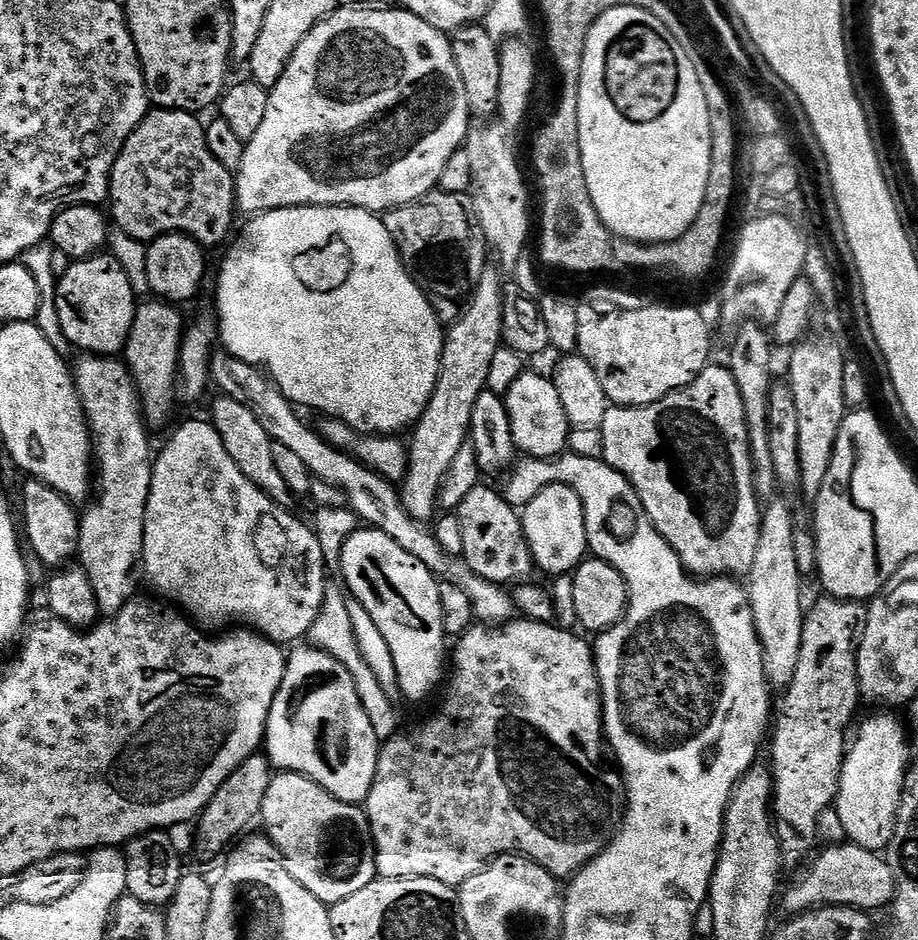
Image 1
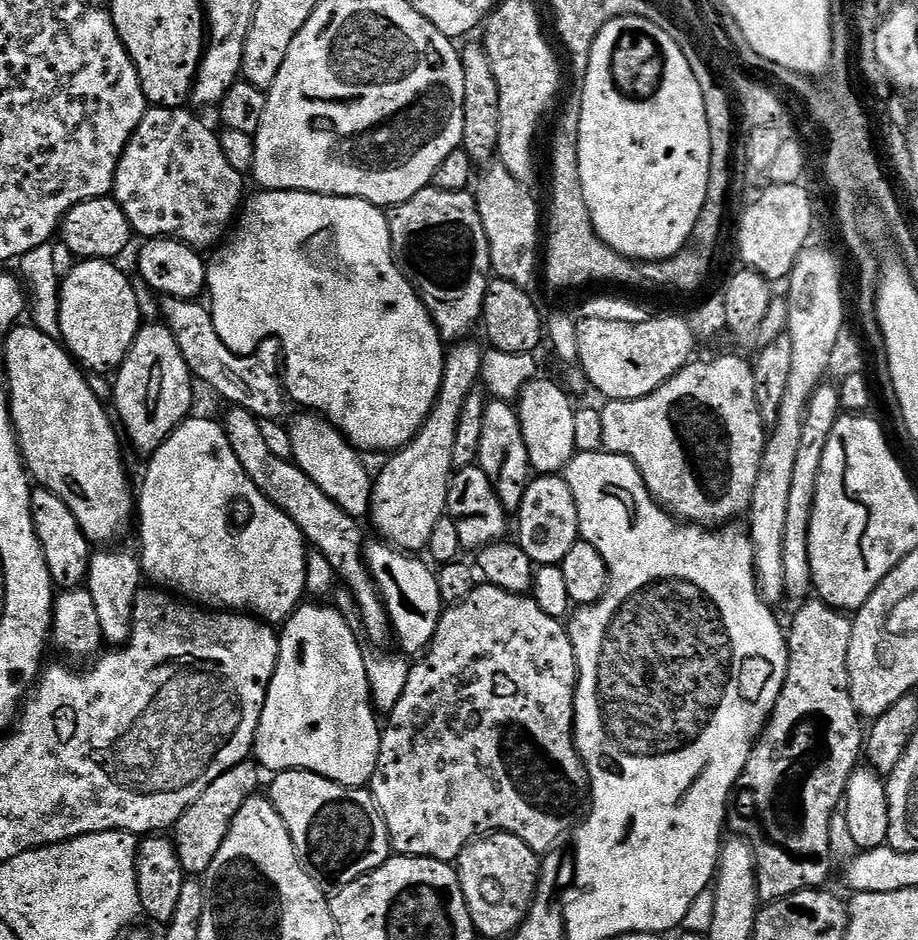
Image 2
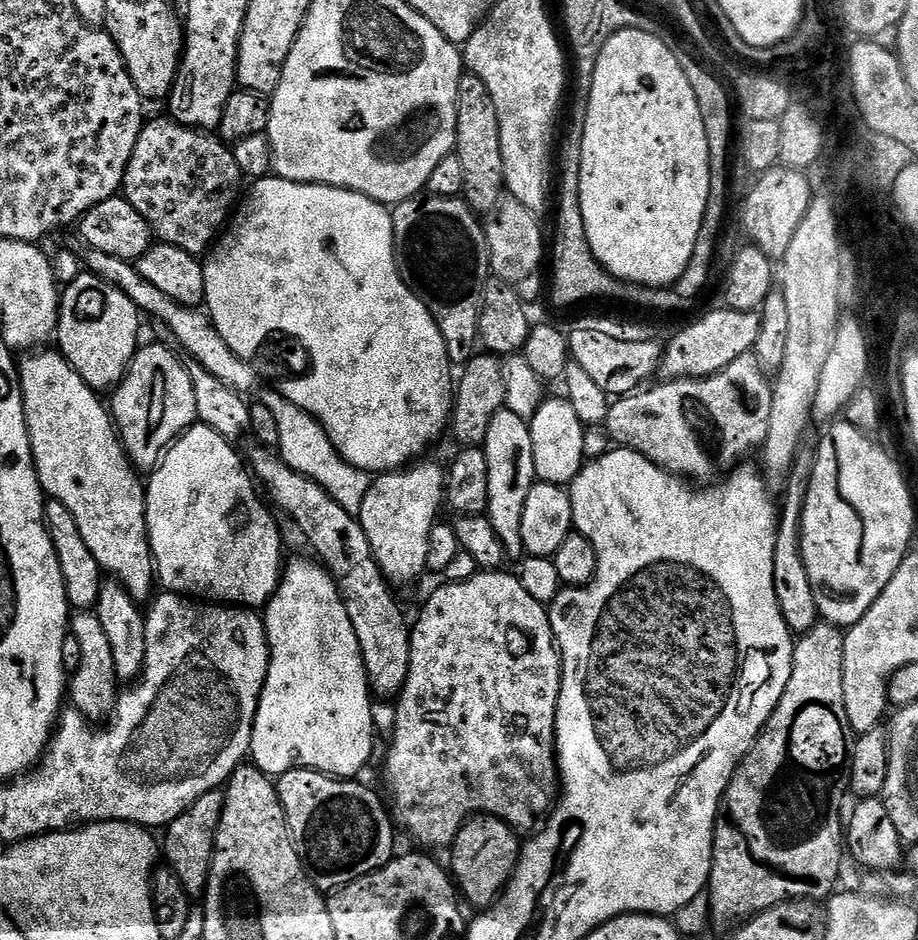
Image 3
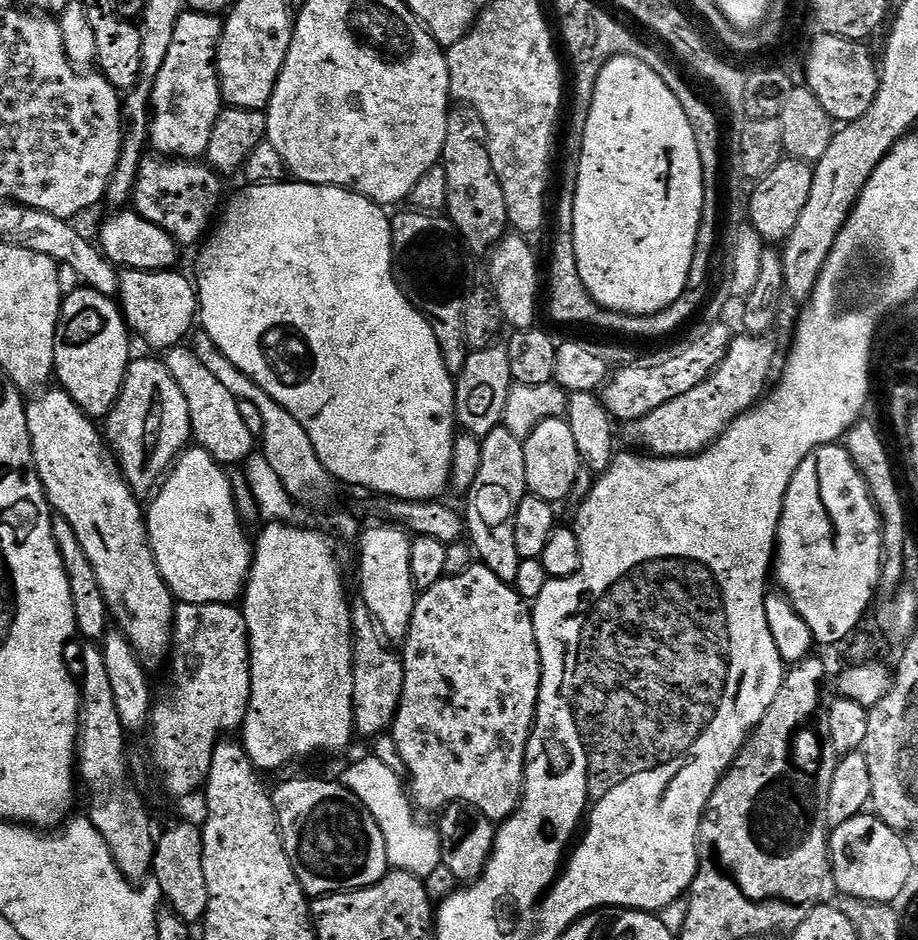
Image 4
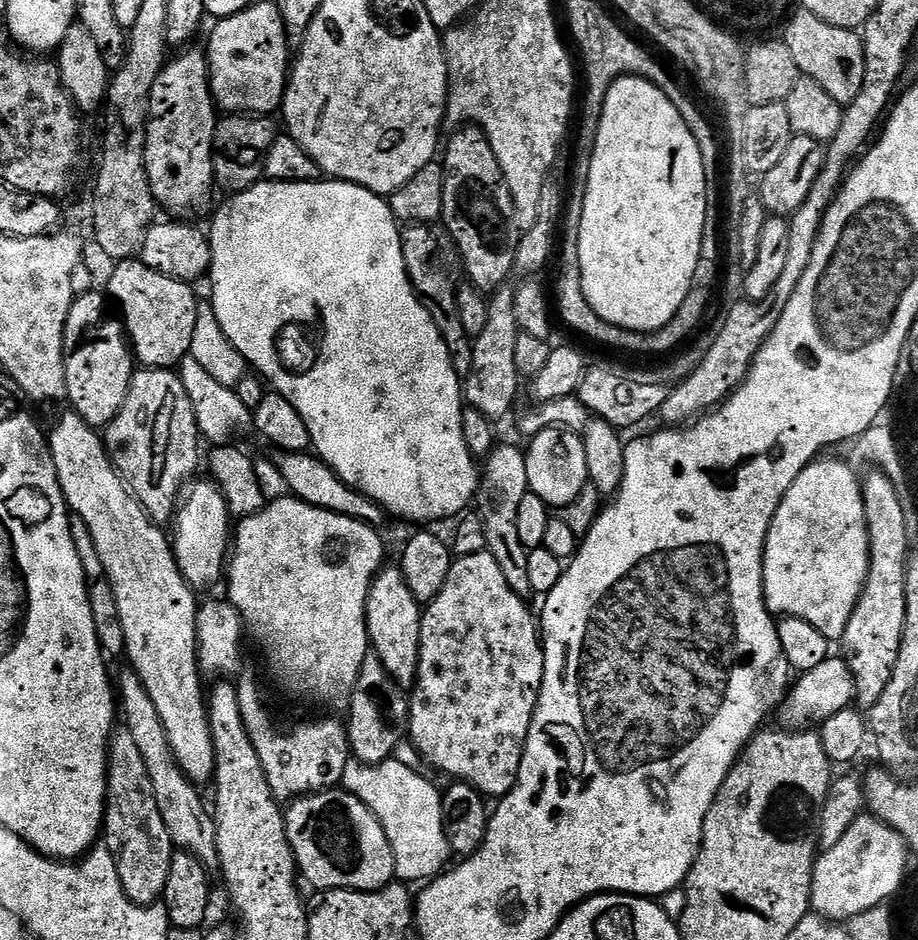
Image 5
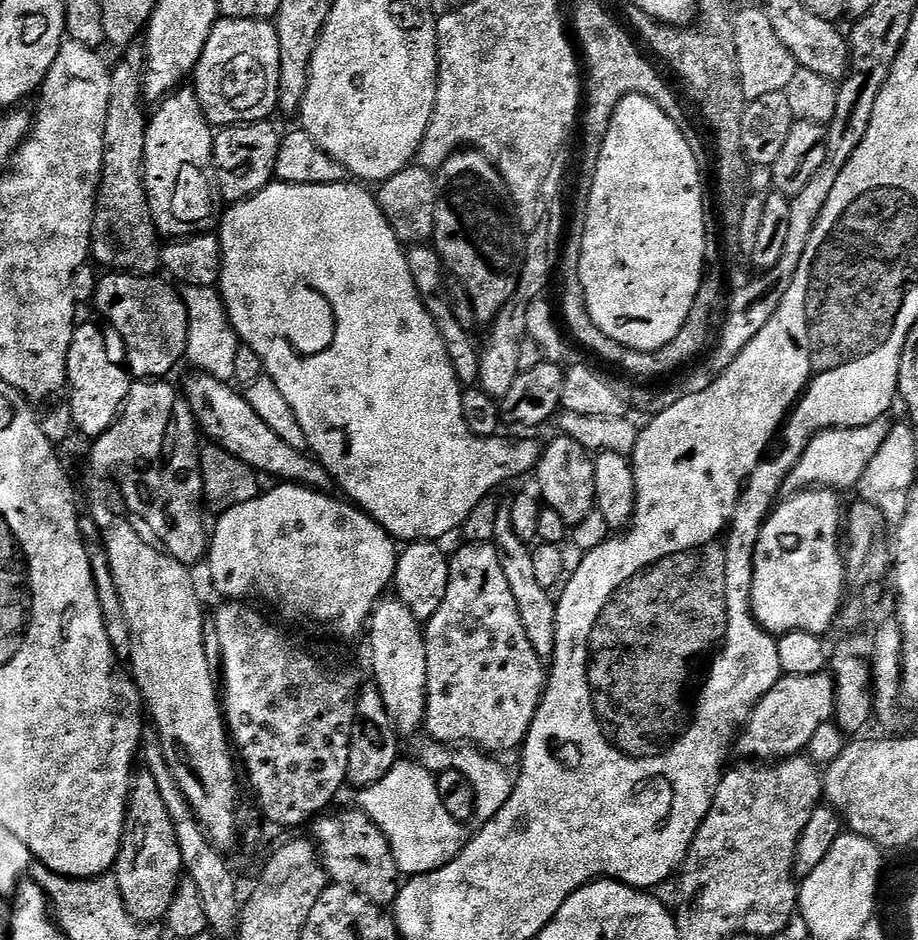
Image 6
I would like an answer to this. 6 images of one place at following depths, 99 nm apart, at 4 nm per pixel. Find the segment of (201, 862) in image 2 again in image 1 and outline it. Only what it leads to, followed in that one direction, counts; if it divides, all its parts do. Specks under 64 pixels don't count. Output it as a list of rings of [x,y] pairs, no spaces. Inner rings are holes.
[[[257,754],[246,758],[246,762],[242,762],[242,766],[238,766],[238,770],[234,770],[234,774],[230,774],[230,778],[222,782],[222,786],[214,794],[214,798],[210,798],[194,824],[196,848],[202,855],[216,856],[220,851],[223,853],[229,845],[239,841],[249,831],[248,823],[260,816],[262,802],[266,802],[266,790],[270,790],[273,775],[272,761],[267,755]]]

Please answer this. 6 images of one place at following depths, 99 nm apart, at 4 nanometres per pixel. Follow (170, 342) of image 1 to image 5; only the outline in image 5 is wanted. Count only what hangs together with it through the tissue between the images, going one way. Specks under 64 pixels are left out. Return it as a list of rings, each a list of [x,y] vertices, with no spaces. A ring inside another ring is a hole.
[[[167,368],[137,371],[128,387],[122,410],[112,419],[102,439],[117,472],[144,511],[157,524],[167,525],[167,520],[169,523],[178,511],[178,501],[182,496],[180,487],[193,479],[191,476],[200,464],[202,445],[194,406],[179,375]]]

